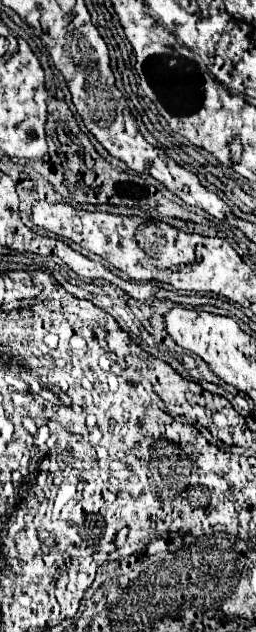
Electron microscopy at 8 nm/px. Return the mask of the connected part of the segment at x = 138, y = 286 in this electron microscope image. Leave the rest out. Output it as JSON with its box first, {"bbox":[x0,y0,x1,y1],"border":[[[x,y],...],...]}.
{"bbox":[114,279,156,301],"border":[[[122,279],[122,285],[114,284],[119,286],[130,297],[140,301],[150,299],[156,292],[156,287],[150,283],[133,283]]]}

